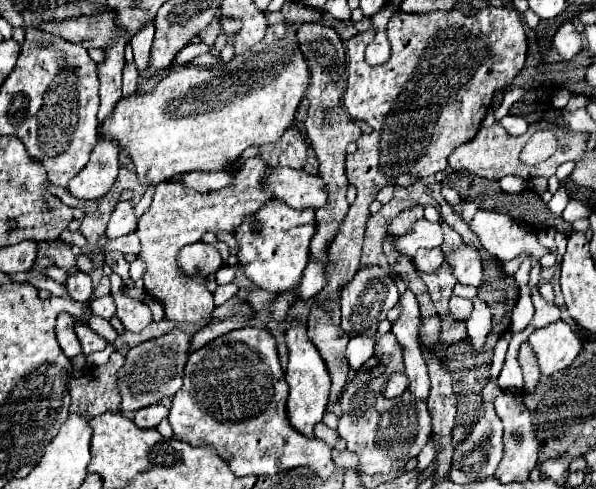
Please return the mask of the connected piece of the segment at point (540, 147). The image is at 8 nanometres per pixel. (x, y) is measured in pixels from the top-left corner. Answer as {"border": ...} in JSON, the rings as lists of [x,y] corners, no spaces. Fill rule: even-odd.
{"border":[[[538,130],[530,140],[528,144],[522,148],[520,152],[520,160],[524,164],[538,164],[538,162],[544,162],[548,160],[556,150],[556,136],[550,132],[550,130]]]}

